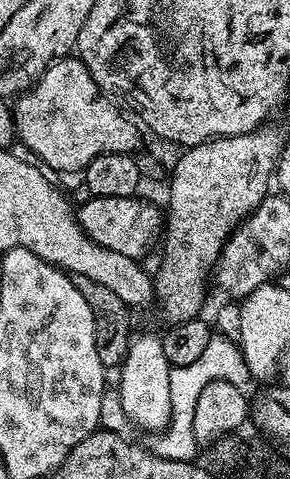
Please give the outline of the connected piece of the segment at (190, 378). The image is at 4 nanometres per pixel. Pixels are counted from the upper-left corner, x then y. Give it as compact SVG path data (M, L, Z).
M214 335L207 343L207 348L203 350L203 355L195 359L195 363L186 365L175 365L170 368L171 375L171 407L173 414L169 420L167 428L160 430L157 437L151 442L151 448L155 455L163 459L172 461L193 461L199 446L192 431L194 422L195 403L198 402L199 395L202 394L203 387L212 380L226 380L238 386L244 386L244 381L250 380L249 368L245 362L245 357L241 354L241 346L236 340L228 341L221 335Z

